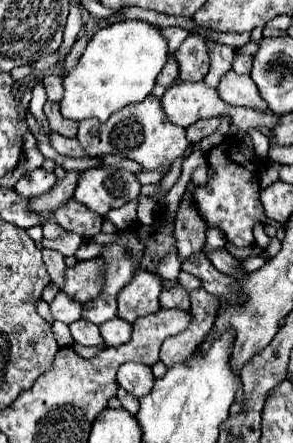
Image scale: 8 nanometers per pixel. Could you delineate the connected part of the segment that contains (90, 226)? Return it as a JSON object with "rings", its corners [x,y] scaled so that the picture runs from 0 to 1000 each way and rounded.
{"rings":[[[235,449],[235,458],[188,481],[174,481],[160,494],[195,499],[222,521],[249,521],[276,530],[283,540],[311,540],[345,526],[352,490],[290,472],[290,463],[263,458],[256,449]]]}

